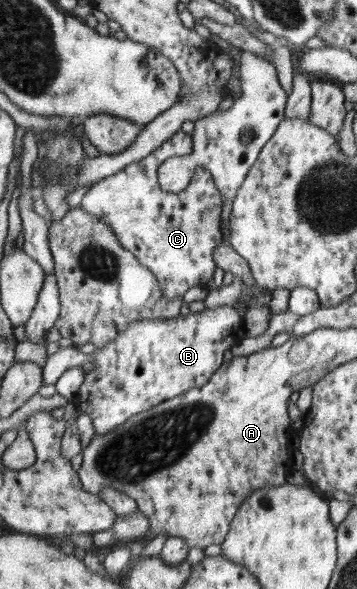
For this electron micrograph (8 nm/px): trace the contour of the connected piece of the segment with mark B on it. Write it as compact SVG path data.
M220 306L165 320L135 320L116 340L95 350L91 370L74 398L79 413L93 420L94 436L109 434L132 416L209 382L225 350L235 346L241 318L235 307Z

